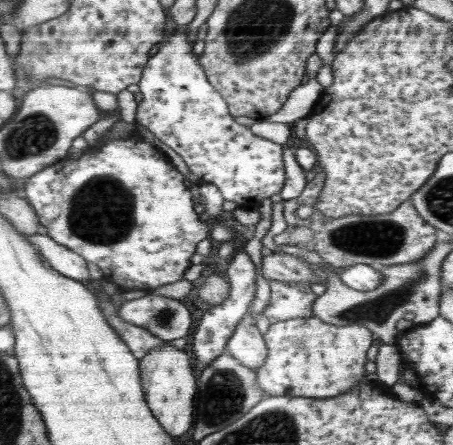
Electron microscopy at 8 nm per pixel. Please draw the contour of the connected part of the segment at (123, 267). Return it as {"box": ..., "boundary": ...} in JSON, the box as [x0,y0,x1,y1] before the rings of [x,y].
{"box":[24,138,210,291],"boundary":[[[130,138],[113,139],[108,144],[96,145],[86,152],[88,154],[80,156],[78,160],[66,158],[62,172],[60,172],[60,162],[58,162],[58,164],[52,164],[52,166],[48,166],[48,168],[44,168],[44,170],[40,170],[40,172],[28,178],[28,182],[24,186],[24,196],[38,215],[40,224],[45,227],[45,233],[52,237],[52,240],[56,243],[71,248],[73,252],[82,256],[87,263],[96,264],[108,281],[114,282],[116,286],[124,286],[126,290],[149,291],[154,288],[164,288],[165,285],[182,280],[185,270],[191,267],[191,258],[196,254],[198,242],[208,238],[208,232],[210,232],[207,221],[202,221],[200,215],[194,209],[195,205],[191,200],[190,186],[185,176],[172,167],[167,158],[156,147],[146,142],[136,142],[136,140]]]}

